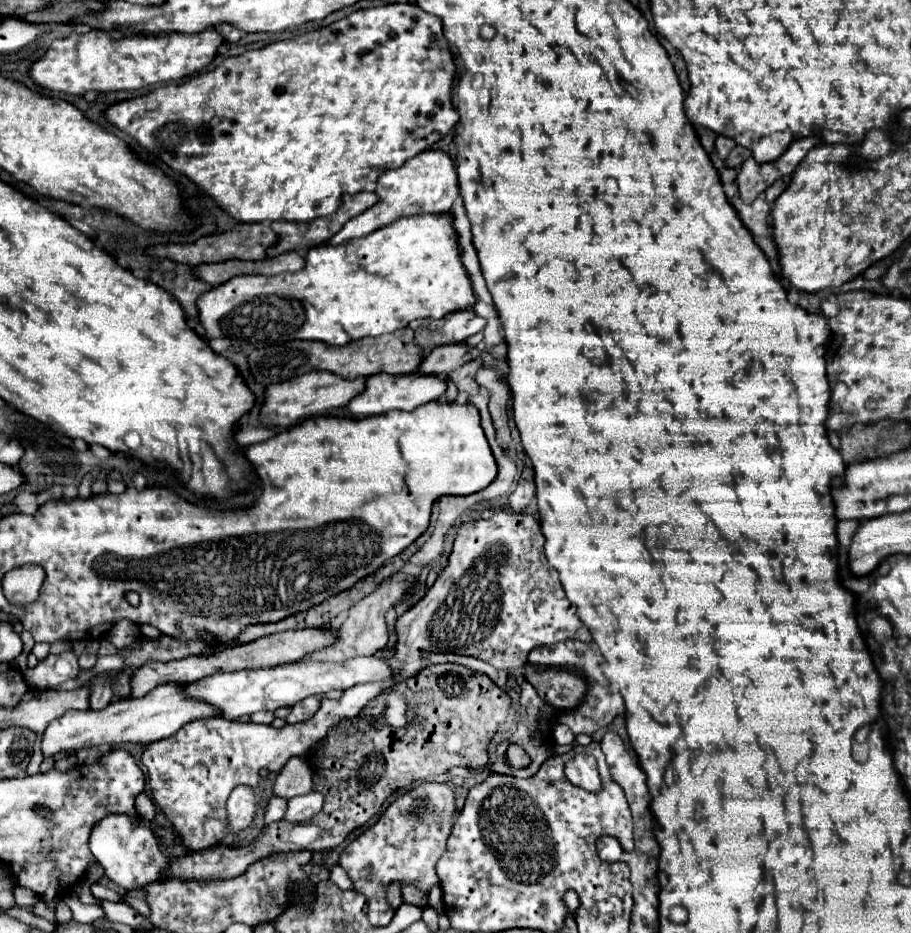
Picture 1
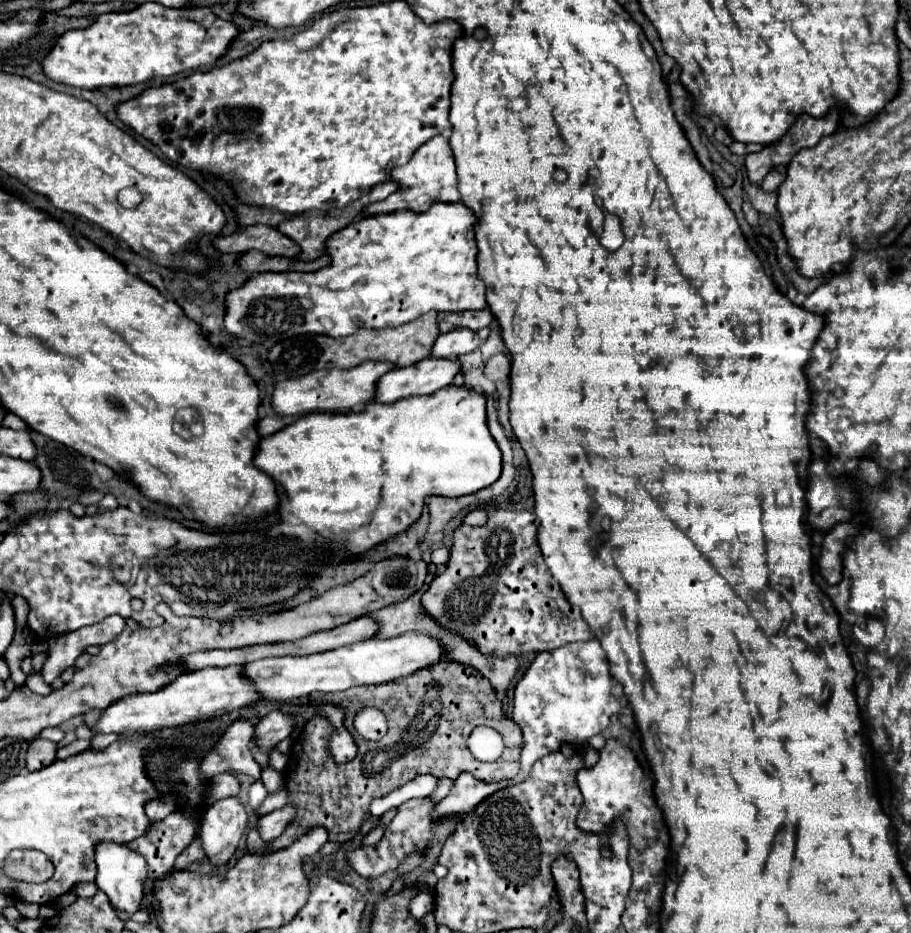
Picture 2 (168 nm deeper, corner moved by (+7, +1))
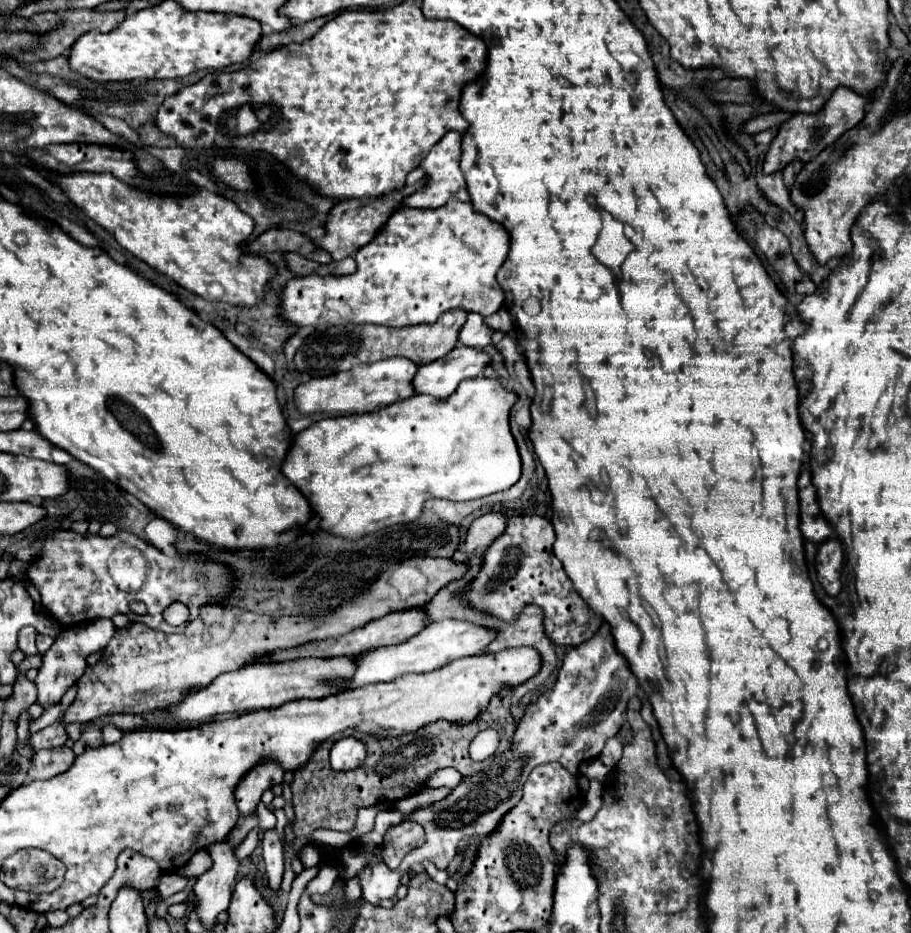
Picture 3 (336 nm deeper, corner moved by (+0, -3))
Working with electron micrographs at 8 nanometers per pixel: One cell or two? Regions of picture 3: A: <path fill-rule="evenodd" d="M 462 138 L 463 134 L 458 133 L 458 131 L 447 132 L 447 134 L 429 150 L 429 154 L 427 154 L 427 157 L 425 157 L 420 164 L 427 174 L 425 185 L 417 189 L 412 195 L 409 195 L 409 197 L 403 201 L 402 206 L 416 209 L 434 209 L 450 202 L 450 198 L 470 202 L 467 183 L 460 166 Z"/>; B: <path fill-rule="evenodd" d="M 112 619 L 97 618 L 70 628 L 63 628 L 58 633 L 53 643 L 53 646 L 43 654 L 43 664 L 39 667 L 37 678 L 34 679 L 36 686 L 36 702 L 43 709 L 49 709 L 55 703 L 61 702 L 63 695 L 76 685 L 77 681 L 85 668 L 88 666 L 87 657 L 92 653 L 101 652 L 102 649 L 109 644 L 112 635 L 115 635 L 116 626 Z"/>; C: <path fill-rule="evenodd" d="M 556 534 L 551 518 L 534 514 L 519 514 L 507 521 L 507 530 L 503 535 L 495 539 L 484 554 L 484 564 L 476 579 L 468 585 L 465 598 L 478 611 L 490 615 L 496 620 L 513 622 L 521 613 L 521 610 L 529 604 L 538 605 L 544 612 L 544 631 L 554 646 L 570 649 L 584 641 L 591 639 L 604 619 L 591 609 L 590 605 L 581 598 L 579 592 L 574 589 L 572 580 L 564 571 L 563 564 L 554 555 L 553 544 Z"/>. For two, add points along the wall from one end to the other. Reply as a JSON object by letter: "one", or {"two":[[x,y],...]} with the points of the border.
{"A":"one","B":"one","C":"one"}

